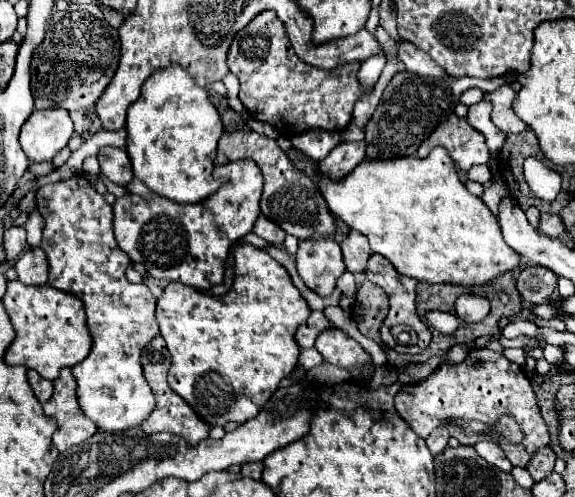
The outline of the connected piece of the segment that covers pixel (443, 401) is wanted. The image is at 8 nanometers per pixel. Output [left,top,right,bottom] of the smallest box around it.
[394,347,548,467]

